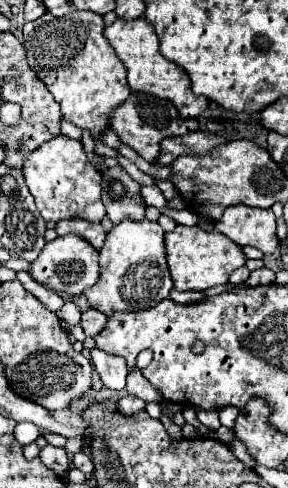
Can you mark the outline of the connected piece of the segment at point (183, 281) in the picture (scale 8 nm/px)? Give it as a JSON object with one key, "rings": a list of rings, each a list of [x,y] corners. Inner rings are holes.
{"rings":[[[177,225],[173,231],[165,233],[165,253],[169,273],[177,291],[209,289],[213,285],[221,285],[229,279],[231,271],[245,265],[245,255],[241,253],[241,247],[231,243],[225,235],[217,231],[203,231],[201,227]]]}

